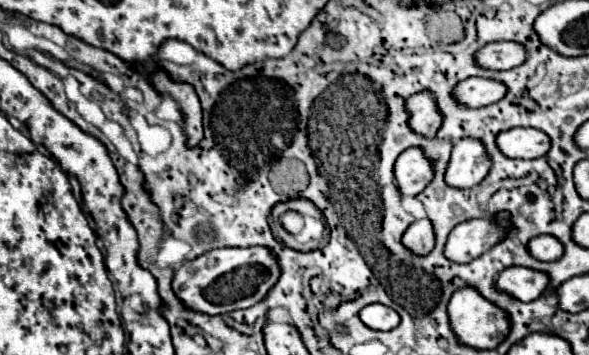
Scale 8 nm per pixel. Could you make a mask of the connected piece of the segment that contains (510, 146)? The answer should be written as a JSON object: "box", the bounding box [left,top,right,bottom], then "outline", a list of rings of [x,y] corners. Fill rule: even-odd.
{"box":[496,129,550,159],"outline":[[[508,129],[496,135],[498,149],[510,159],[536,159],[546,155],[550,149],[550,139],[538,129]]]}

